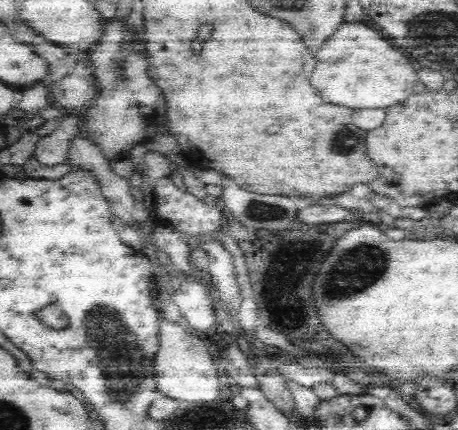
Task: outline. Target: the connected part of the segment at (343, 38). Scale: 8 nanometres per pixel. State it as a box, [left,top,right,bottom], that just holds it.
[310,22,418,108]

